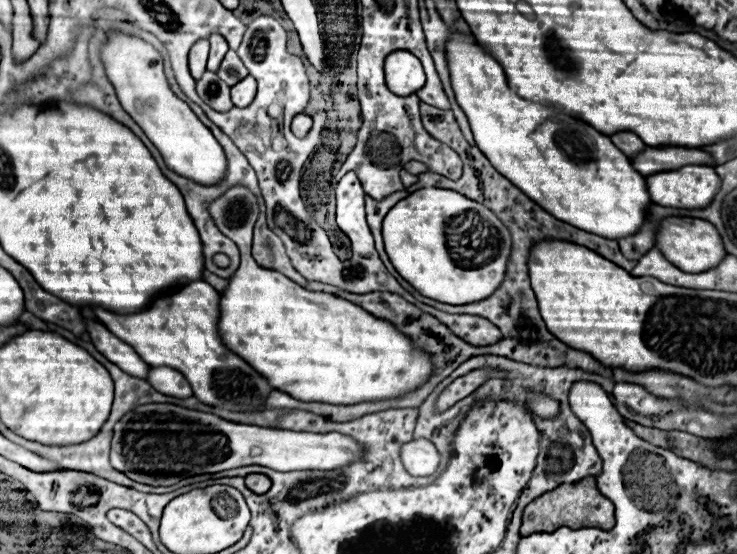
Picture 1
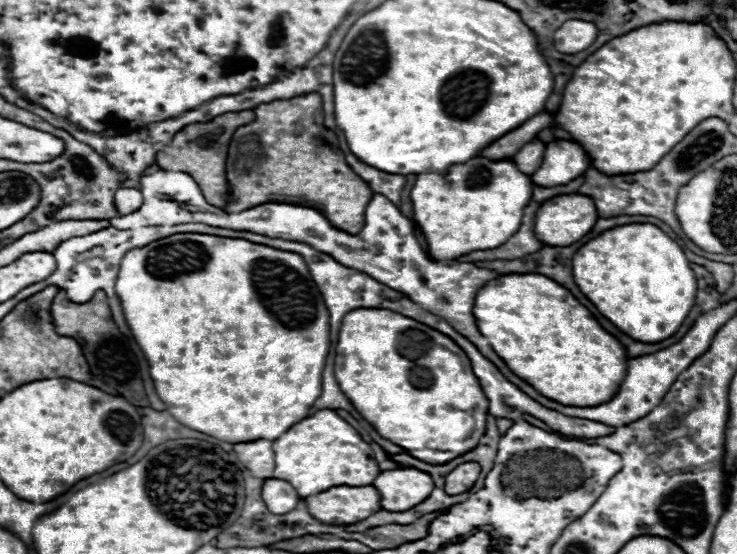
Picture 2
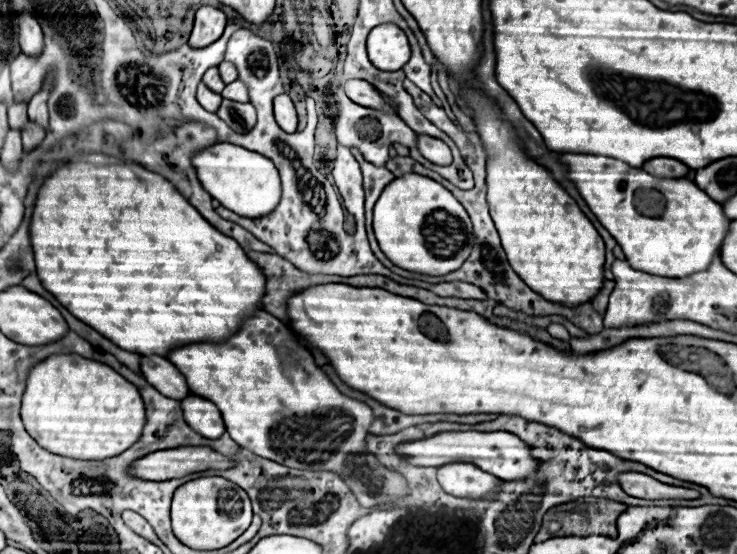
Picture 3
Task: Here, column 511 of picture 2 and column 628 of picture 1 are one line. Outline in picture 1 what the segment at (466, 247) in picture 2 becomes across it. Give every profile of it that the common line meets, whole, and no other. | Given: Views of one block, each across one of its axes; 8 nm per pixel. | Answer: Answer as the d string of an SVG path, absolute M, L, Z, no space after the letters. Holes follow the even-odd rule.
M452 34L446 44L446 54L452 88L460 108L468 116L476 146L488 156L492 166L502 176L508 176L512 184L516 184L522 192L528 192L528 196L532 196L532 200L536 200L546 212L552 212L552 216L576 228L584 228L584 232L592 232L608 240L620 240L634 236L642 228L652 204L646 190L646 178L634 170L628 156L622 154L608 136L592 130L582 120L556 114L550 108L542 108L514 94L506 84L502 66L482 46L478 46L472 36Z

